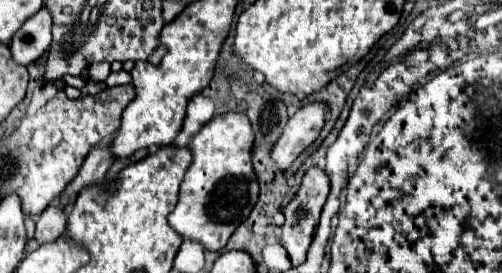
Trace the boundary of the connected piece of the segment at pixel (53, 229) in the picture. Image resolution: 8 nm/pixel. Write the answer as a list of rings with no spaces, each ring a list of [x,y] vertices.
[[[57,203],[49,205],[39,217],[37,217],[37,229],[35,229],[35,241],[39,245],[53,243],[65,233],[65,209],[61,209]]]

